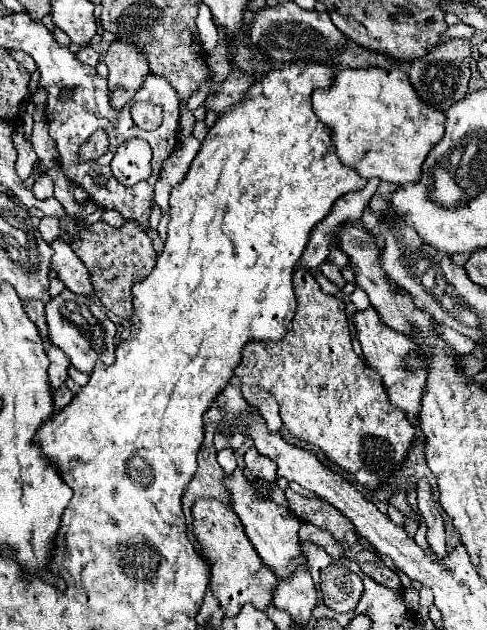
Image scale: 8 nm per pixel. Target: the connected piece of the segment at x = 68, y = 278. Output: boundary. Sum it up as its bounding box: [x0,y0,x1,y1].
[50,238,92,296]

